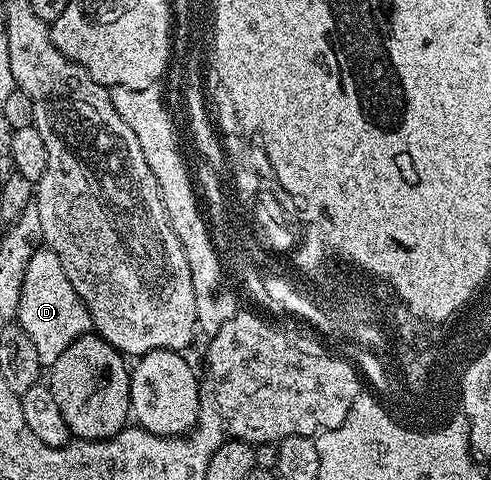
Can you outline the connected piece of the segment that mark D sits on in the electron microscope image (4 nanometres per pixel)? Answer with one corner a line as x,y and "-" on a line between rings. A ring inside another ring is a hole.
38,247
31,261
27,261
16,322
25,330
27,337
31,337
42,365
52,365
59,353
63,353
63,349
70,347
80,335
90,334
89,311
79,293
75,293
71,281
67,281
67,273
63,273
63,265
59,265
59,257
55,257
50,247

